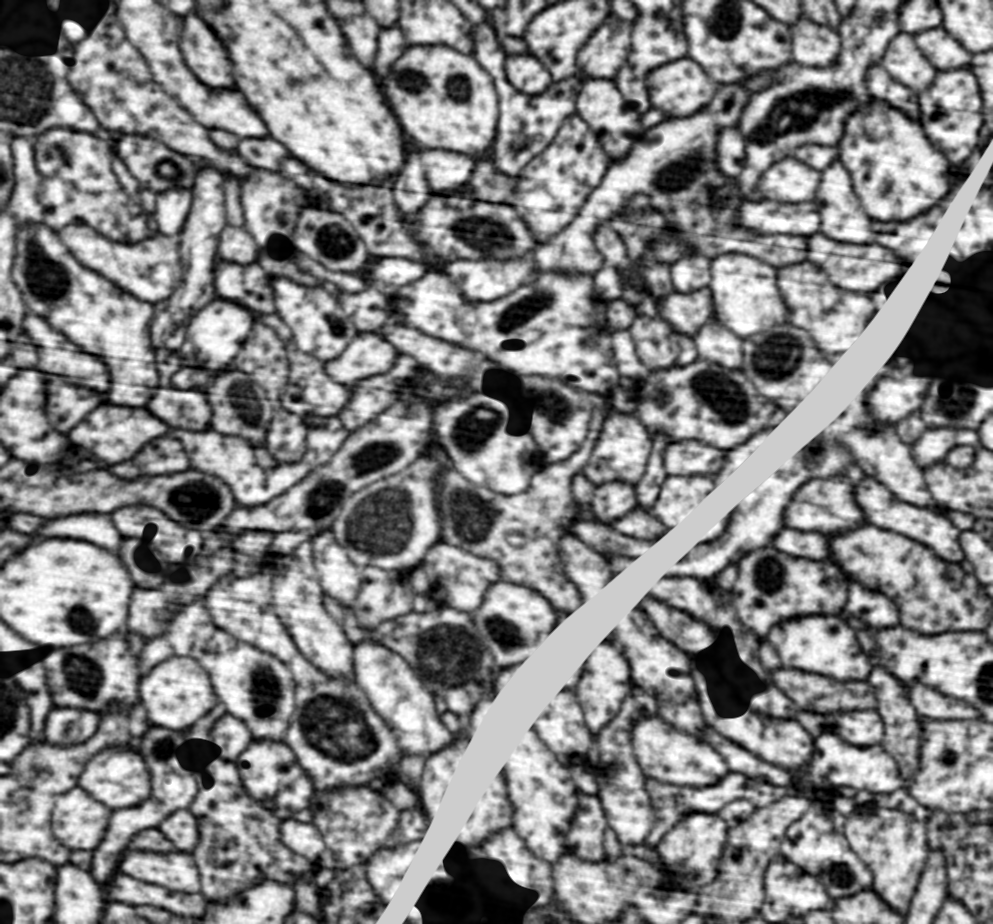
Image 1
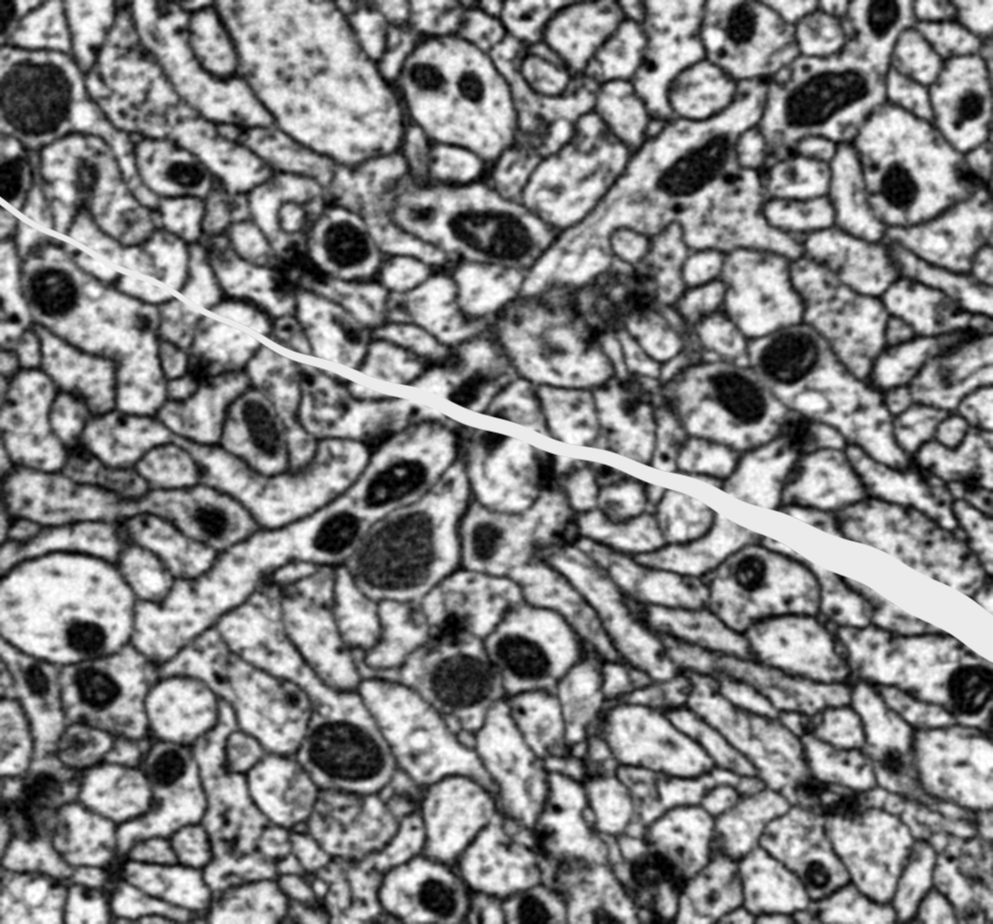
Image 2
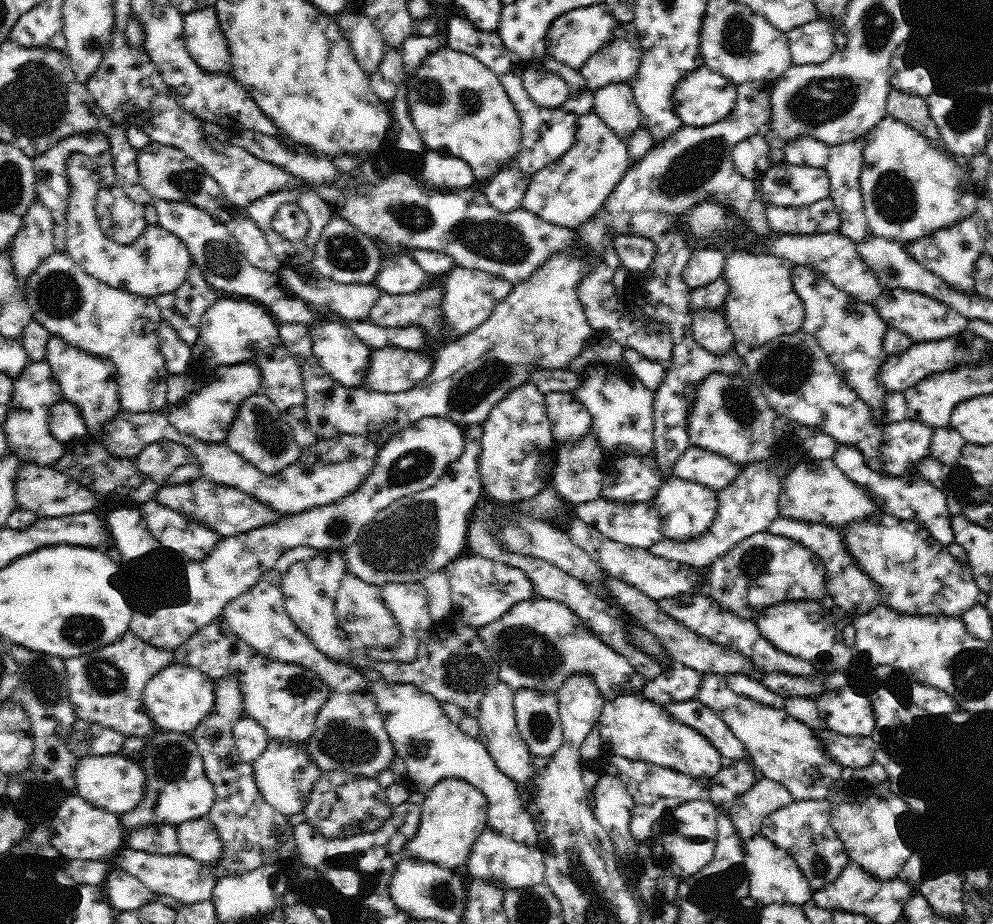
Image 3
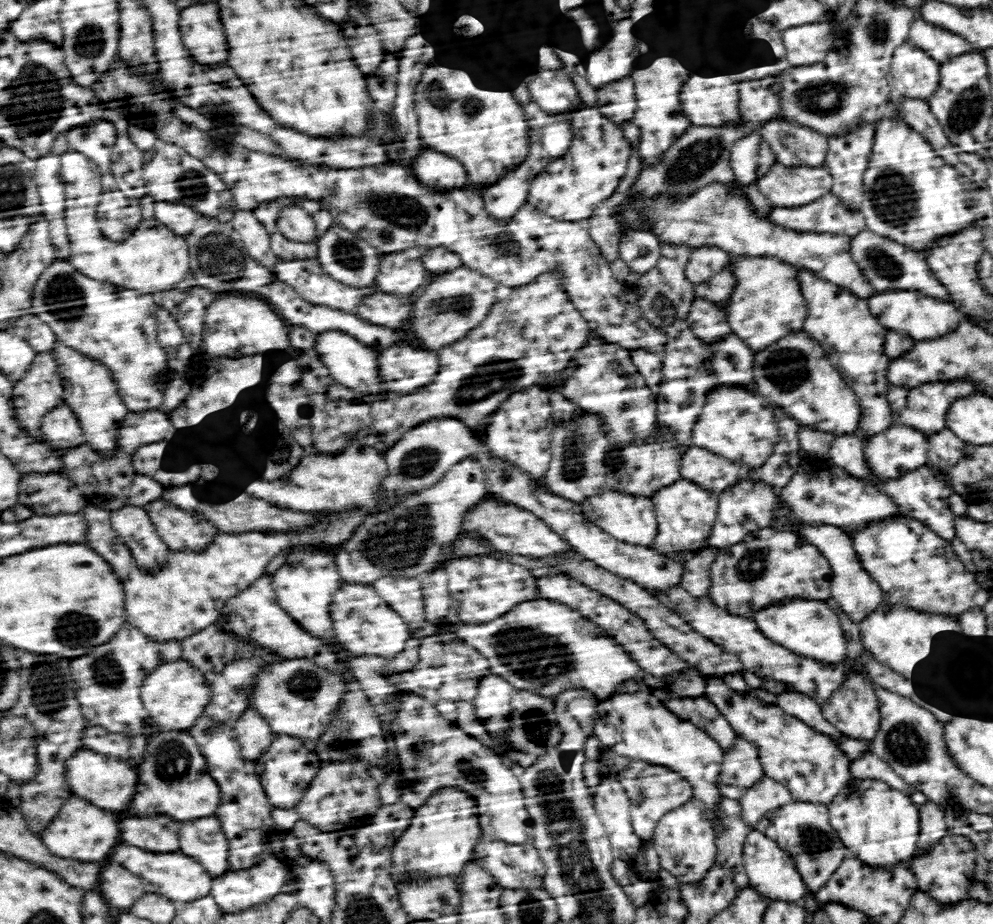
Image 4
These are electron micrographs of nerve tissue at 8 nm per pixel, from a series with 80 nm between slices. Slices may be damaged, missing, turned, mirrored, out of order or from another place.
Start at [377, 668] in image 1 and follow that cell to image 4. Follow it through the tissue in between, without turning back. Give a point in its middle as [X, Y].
[434, 753]

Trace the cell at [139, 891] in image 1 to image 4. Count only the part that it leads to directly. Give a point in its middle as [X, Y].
[121, 889]

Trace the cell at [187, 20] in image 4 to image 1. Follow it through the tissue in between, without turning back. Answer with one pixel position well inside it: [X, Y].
[206, 58]

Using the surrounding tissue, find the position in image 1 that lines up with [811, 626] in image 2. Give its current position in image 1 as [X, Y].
[833, 625]

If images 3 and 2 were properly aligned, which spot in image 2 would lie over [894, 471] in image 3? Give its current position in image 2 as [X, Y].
[900, 458]

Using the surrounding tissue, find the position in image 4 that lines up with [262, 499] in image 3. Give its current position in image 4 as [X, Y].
[262, 499]

